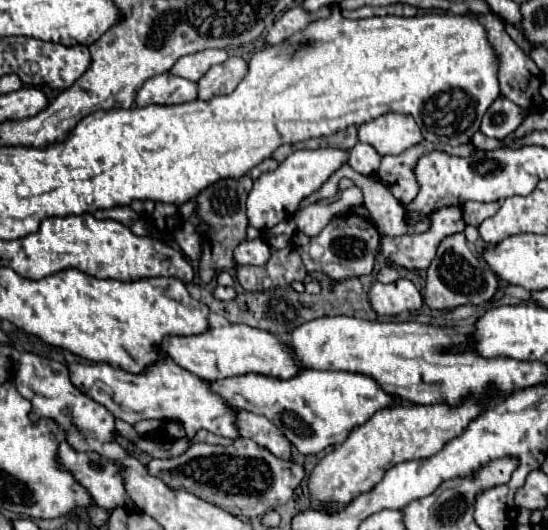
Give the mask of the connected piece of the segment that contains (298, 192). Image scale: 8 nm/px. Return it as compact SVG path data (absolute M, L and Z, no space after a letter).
M316 148L316 150L296 150L292 152L274 172L262 174L258 180L254 180L254 188L248 196L248 220L250 226L258 228L260 232L266 228L276 226L278 222L290 216L298 210L298 204L320 190L320 186L348 160L350 152L338 150L338 148Z

